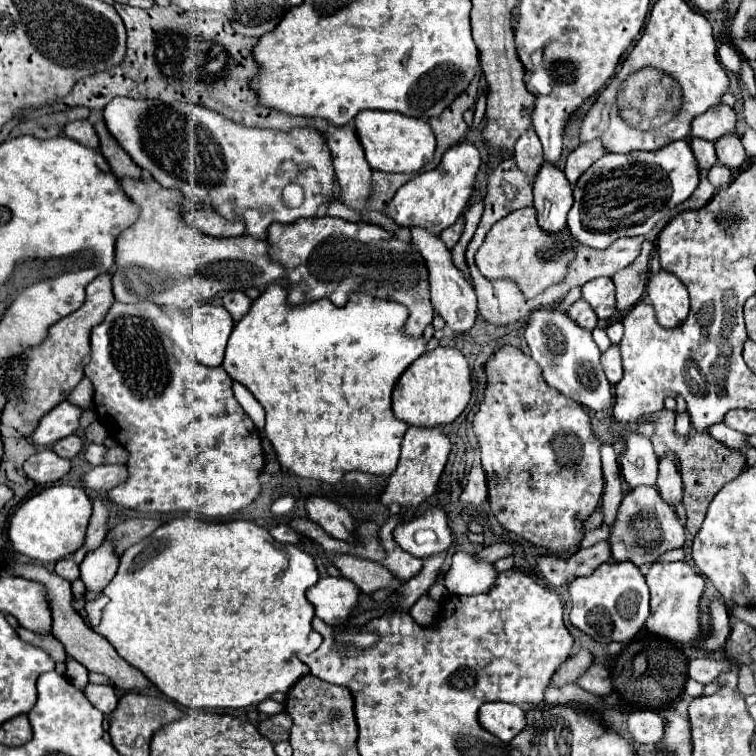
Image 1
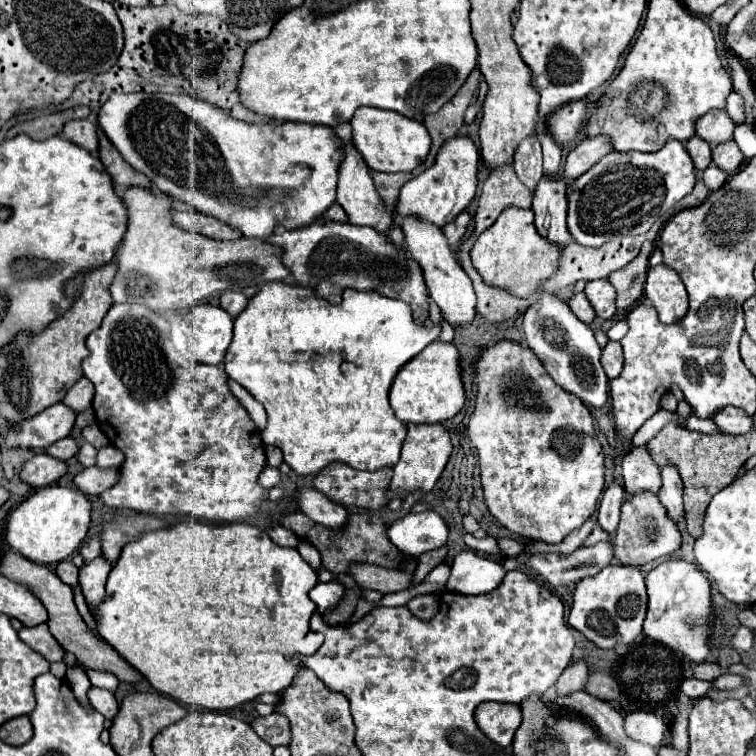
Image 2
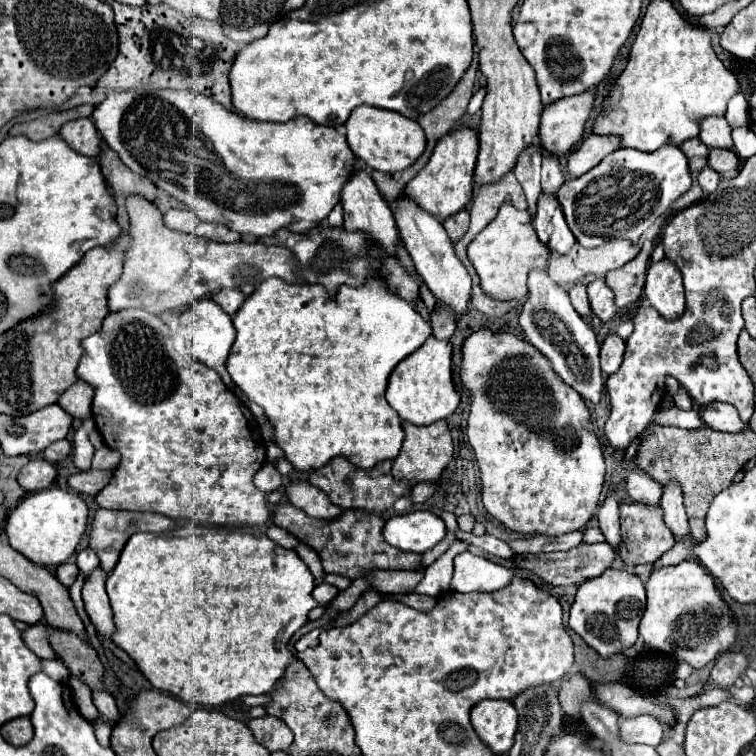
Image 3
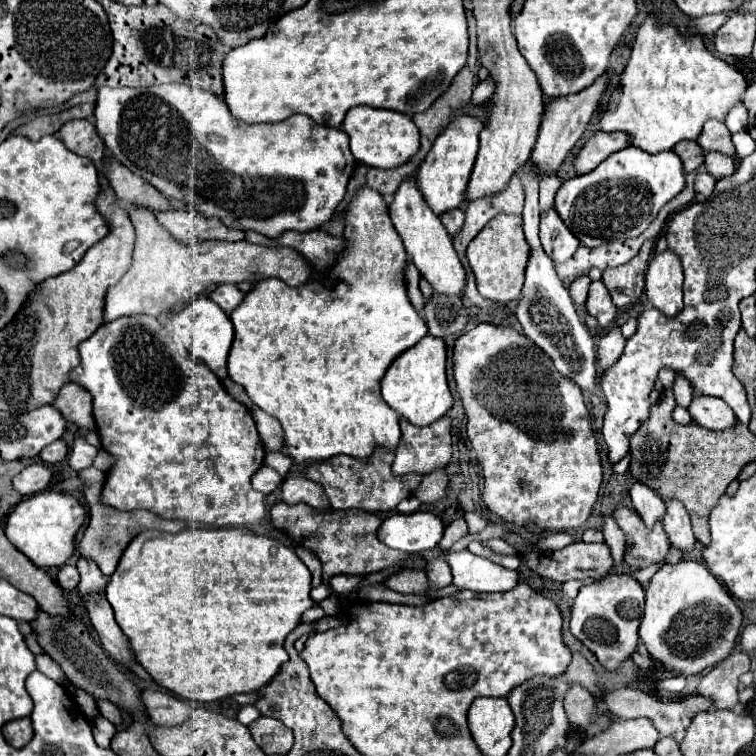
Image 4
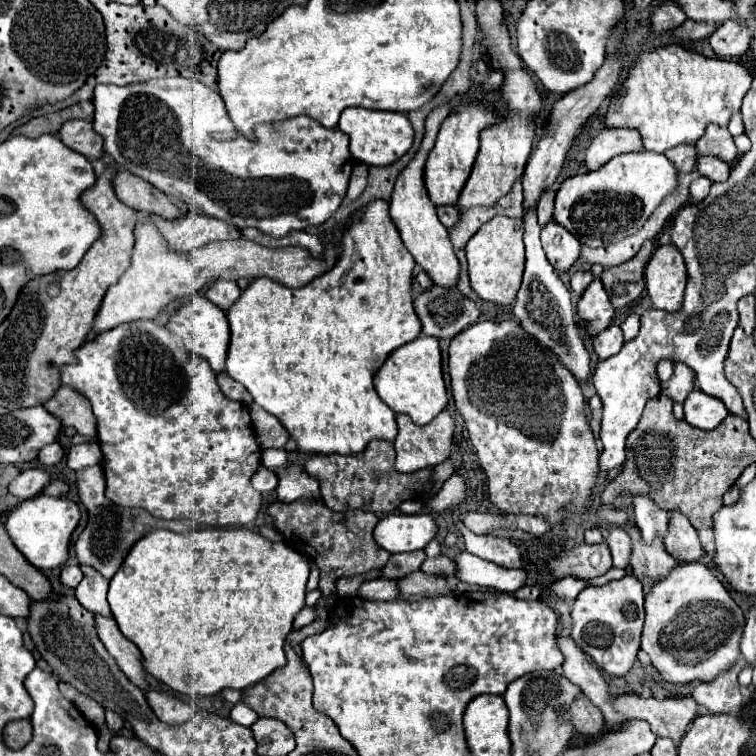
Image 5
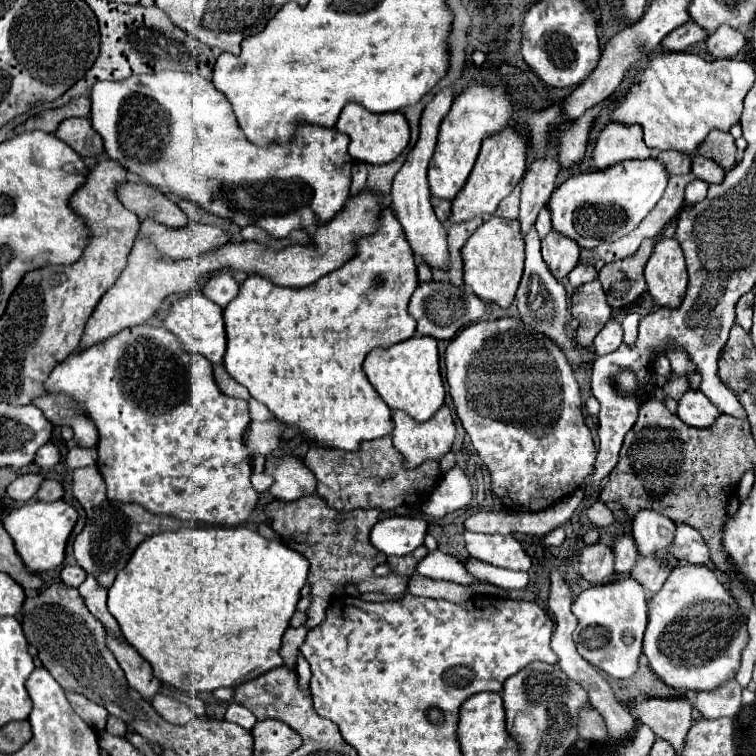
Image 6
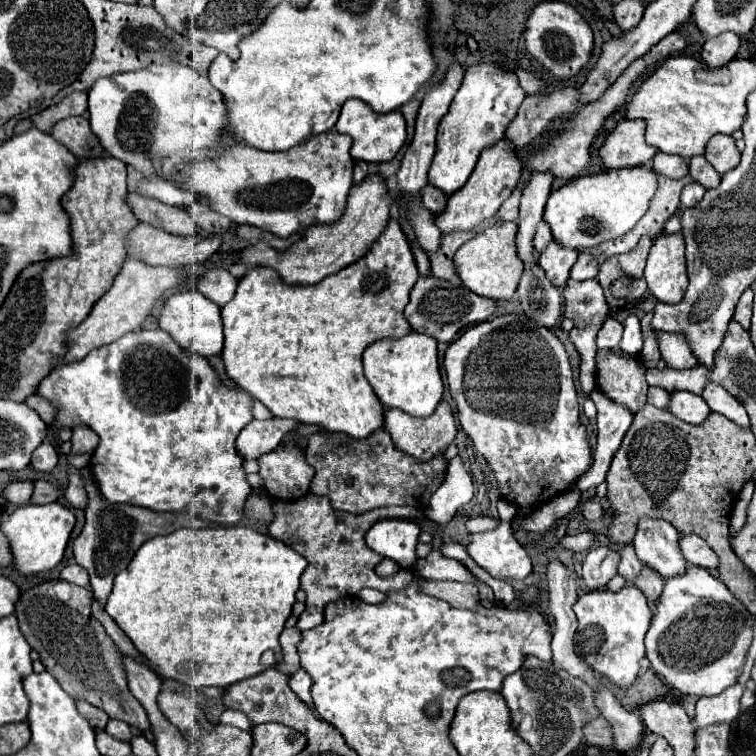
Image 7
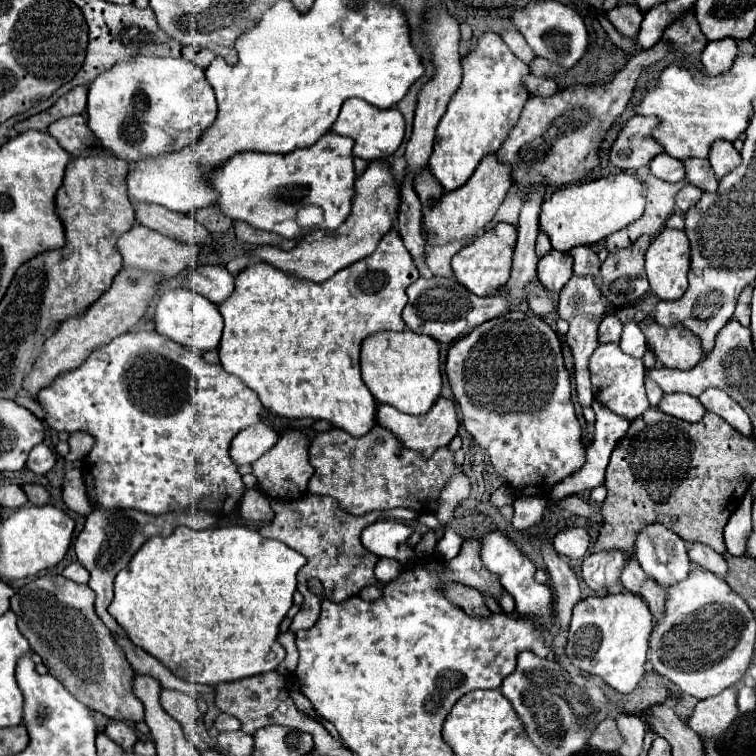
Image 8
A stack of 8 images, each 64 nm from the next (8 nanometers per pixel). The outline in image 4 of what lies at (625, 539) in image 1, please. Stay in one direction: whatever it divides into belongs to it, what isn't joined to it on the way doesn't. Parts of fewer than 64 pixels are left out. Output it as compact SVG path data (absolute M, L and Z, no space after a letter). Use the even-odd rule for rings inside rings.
M618 506L614 510L616 524L624 530L628 540L626 550L626 564L636 568L646 568L652 564L664 564L666 554L670 550L670 542L662 528L662 522L648 530L638 514L626 506Z

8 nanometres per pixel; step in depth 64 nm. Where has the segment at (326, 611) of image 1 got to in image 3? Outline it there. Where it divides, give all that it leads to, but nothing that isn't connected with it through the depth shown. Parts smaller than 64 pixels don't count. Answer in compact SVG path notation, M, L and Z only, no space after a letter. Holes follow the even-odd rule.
M322 582L322 584L318 584L314 590L312 590L312 596L324 606L324 604L328 604L330 600L334 600L334 596L338 594L338 590L334 588L334 586L330 586L330 584L326 584L326 582Z

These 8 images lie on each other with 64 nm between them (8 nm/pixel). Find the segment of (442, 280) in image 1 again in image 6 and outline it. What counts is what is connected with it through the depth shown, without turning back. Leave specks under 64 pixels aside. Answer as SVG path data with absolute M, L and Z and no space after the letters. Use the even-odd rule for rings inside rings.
M448 86L448 88L440 90L438 94L434 94L434 98L426 104L426 108L422 112L422 118L420 118L420 136L418 136L414 148L410 150L410 154L406 156L404 166L394 176L392 194L390 194L396 218L398 218L400 226L404 228L404 234L406 234L406 240L408 240L412 252L416 256L420 256L424 262L428 262L434 270L446 264L446 260L448 260L448 242L446 242L446 228L436 218L436 214L432 210L432 204L430 204L428 164L430 164L434 148L436 148L438 126L440 126L442 118L448 114L448 110L452 106L452 100L454 100L454 94L456 94L456 88Z

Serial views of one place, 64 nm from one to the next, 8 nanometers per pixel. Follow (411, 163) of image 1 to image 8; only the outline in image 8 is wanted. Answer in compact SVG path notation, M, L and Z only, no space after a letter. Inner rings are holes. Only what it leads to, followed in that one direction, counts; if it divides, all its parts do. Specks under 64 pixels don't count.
M350 98L342 104L342 110L332 126L332 132L350 136L354 140L354 156L360 156L368 162L388 158L396 152L396 148L404 140L404 118L396 108L390 110L378 110L376 106L370 106L368 102L362 102L360 98Z

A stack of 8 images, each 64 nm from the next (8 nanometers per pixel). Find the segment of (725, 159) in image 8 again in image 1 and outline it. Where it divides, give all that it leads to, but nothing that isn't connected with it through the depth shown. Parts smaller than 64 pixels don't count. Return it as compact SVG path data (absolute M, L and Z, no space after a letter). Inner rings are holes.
M718 104L692 122L692 136L704 138L708 142L718 142L724 134L736 132L736 114L730 106Z

